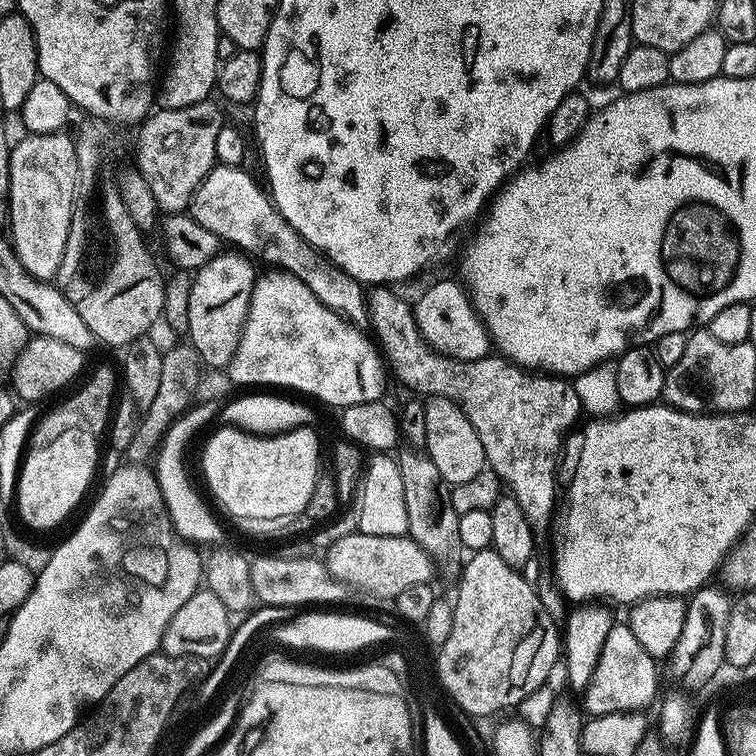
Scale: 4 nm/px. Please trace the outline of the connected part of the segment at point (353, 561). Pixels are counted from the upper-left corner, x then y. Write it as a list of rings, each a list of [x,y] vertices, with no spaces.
[[[352,530],[349,536],[340,536],[328,548],[326,555],[328,573],[341,585],[349,584],[360,592],[369,592],[372,596],[381,596],[391,601],[402,590],[415,584],[427,584],[433,578],[434,562],[428,552],[418,546],[412,537],[379,536],[378,534],[362,534]]]

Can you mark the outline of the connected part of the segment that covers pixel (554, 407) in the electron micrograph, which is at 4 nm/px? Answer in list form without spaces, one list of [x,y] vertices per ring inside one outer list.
[[[372,286],[366,292],[366,320],[372,323],[371,335],[386,361],[387,367],[405,384],[413,388],[413,393],[425,397],[444,396],[459,404],[466,418],[474,426],[478,438],[482,438],[482,450],[487,467],[495,472],[507,491],[522,506],[526,522],[530,522],[533,533],[541,534],[552,520],[552,511],[556,508],[556,463],[560,460],[560,447],[564,444],[564,435],[582,416],[578,402],[576,385],[571,379],[551,374],[537,374],[535,371],[521,368],[511,360],[505,360],[499,354],[489,354],[477,360],[458,360],[455,356],[444,356],[435,352],[424,339],[416,326],[416,315],[411,303],[387,286]]]

